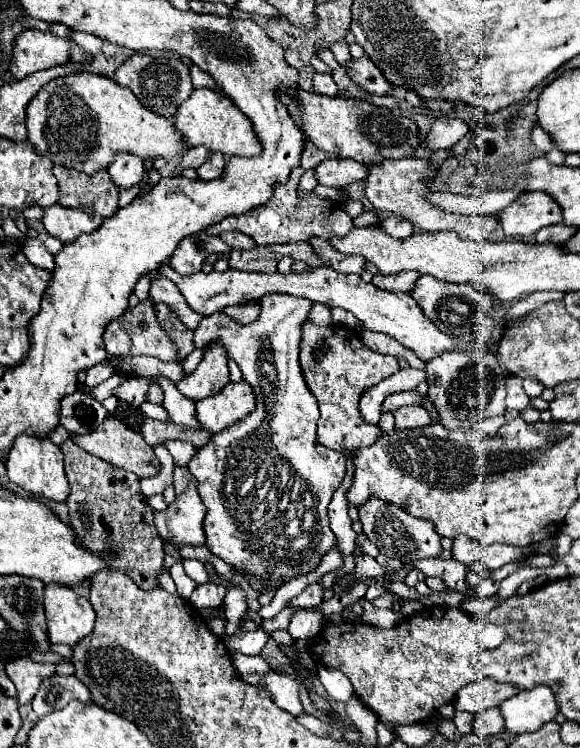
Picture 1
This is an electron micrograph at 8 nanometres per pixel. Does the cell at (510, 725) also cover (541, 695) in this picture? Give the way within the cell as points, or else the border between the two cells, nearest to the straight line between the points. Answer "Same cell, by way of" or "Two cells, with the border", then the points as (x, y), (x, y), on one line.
Same cell, by way of (525, 708)

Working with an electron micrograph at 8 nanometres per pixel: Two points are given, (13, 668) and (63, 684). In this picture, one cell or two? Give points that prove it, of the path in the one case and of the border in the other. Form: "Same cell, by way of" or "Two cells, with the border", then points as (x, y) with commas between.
Two cells, with the border (30, 703), (37, 694), (44, 678), (52, 677), (55, 674)

